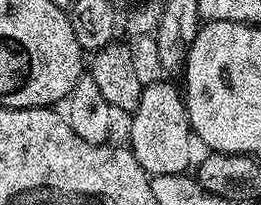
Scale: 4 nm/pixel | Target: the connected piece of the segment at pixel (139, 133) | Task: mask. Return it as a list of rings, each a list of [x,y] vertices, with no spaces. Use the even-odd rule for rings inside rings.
[[[161,79],[150,85],[143,86],[141,97],[138,99],[137,107],[130,113],[132,126],[128,129],[128,141],[134,159],[149,175],[174,175],[175,173],[187,174],[192,161],[192,141],[194,145],[194,134],[192,124],[188,122],[188,112],[184,106],[184,99],[179,88],[166,83]]]

